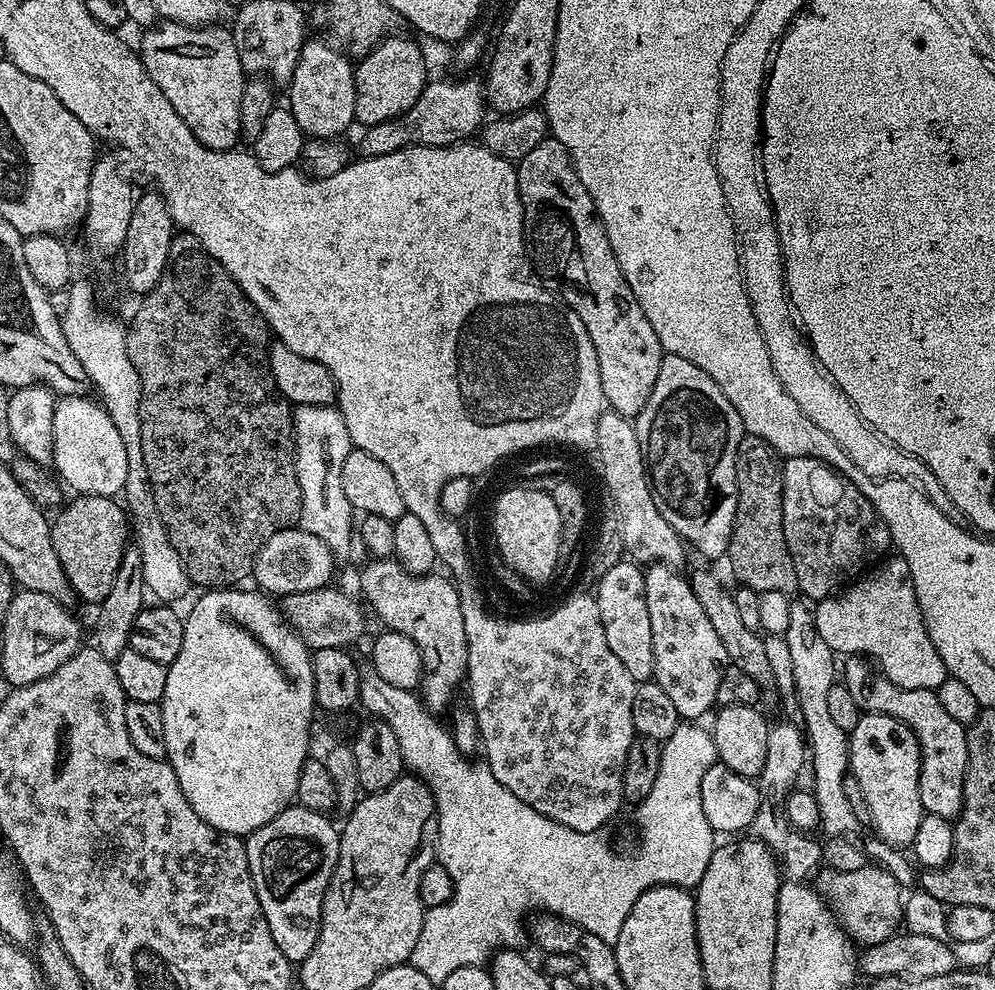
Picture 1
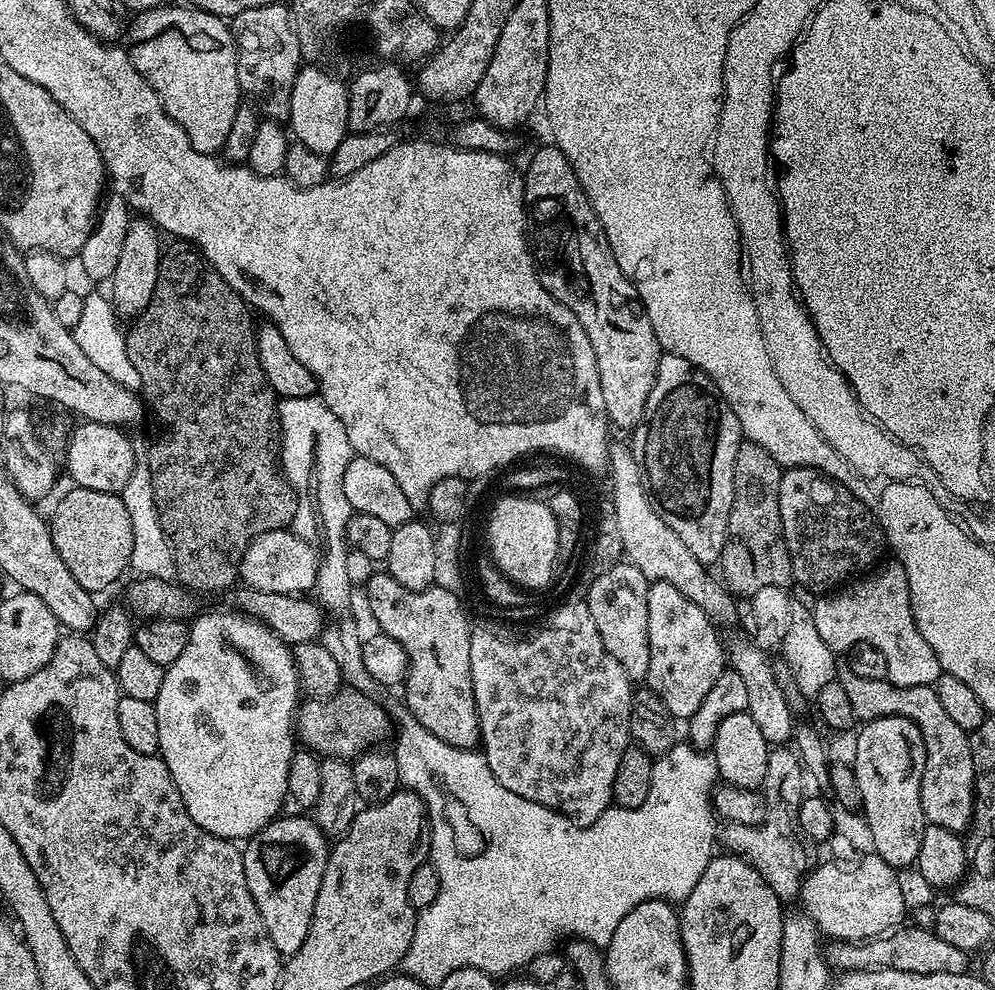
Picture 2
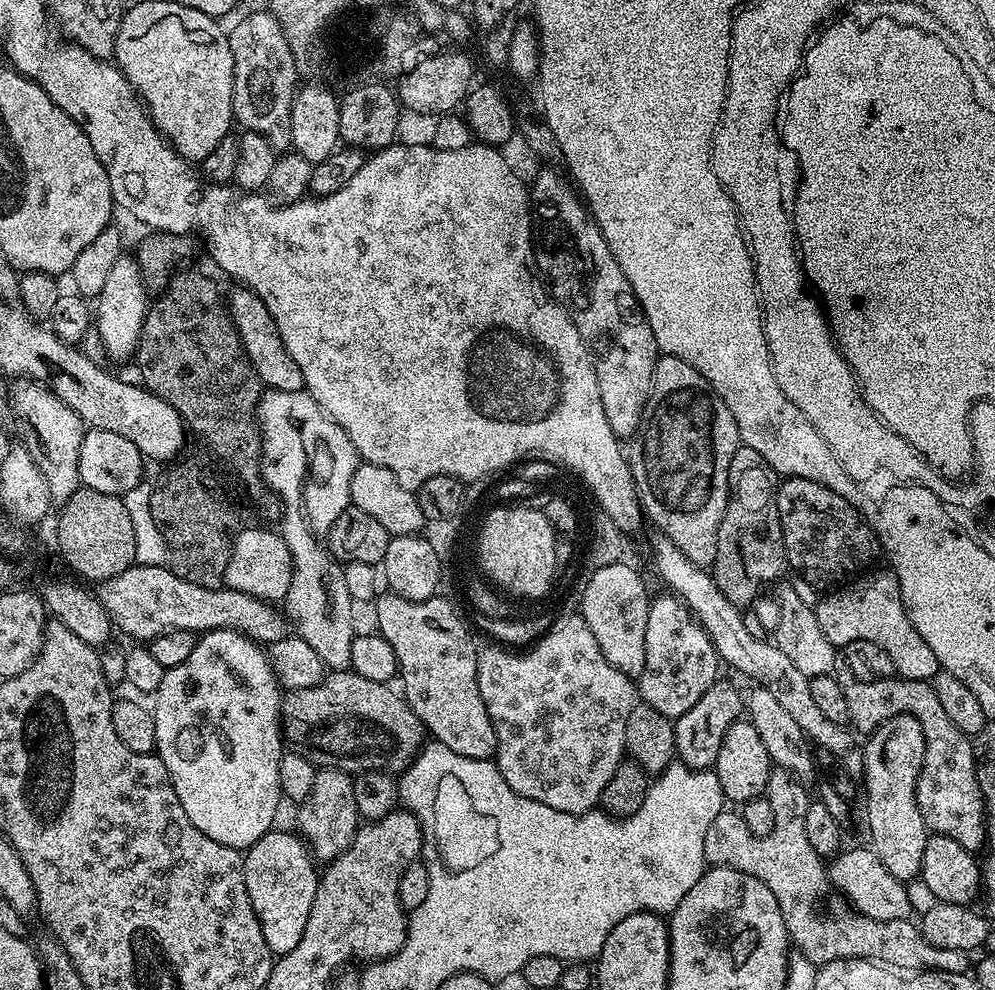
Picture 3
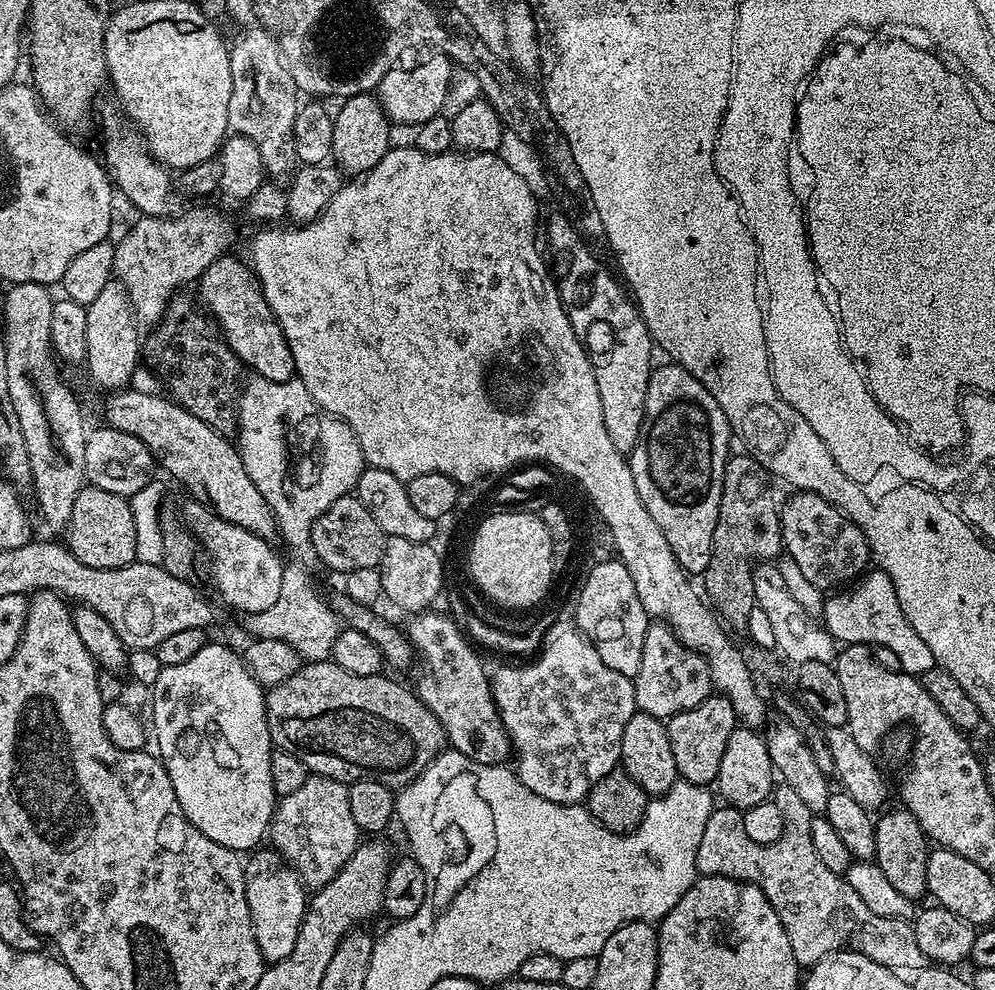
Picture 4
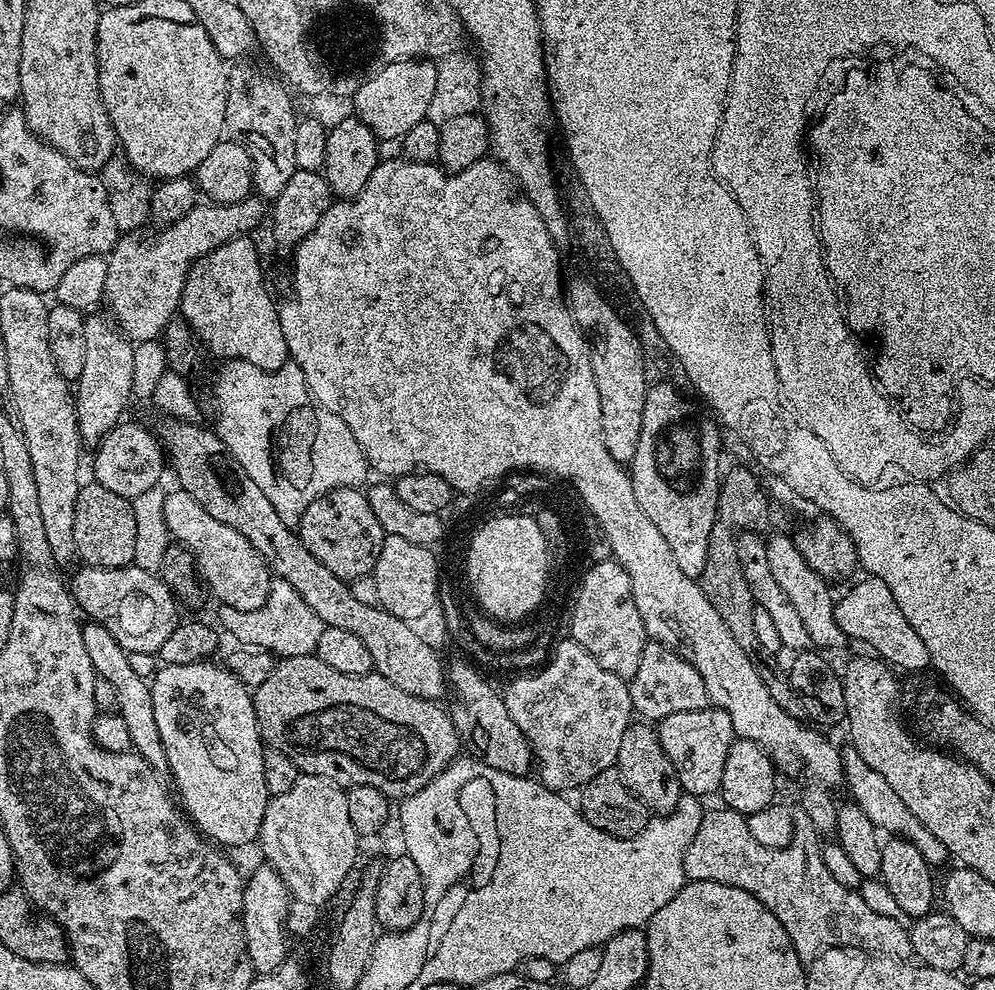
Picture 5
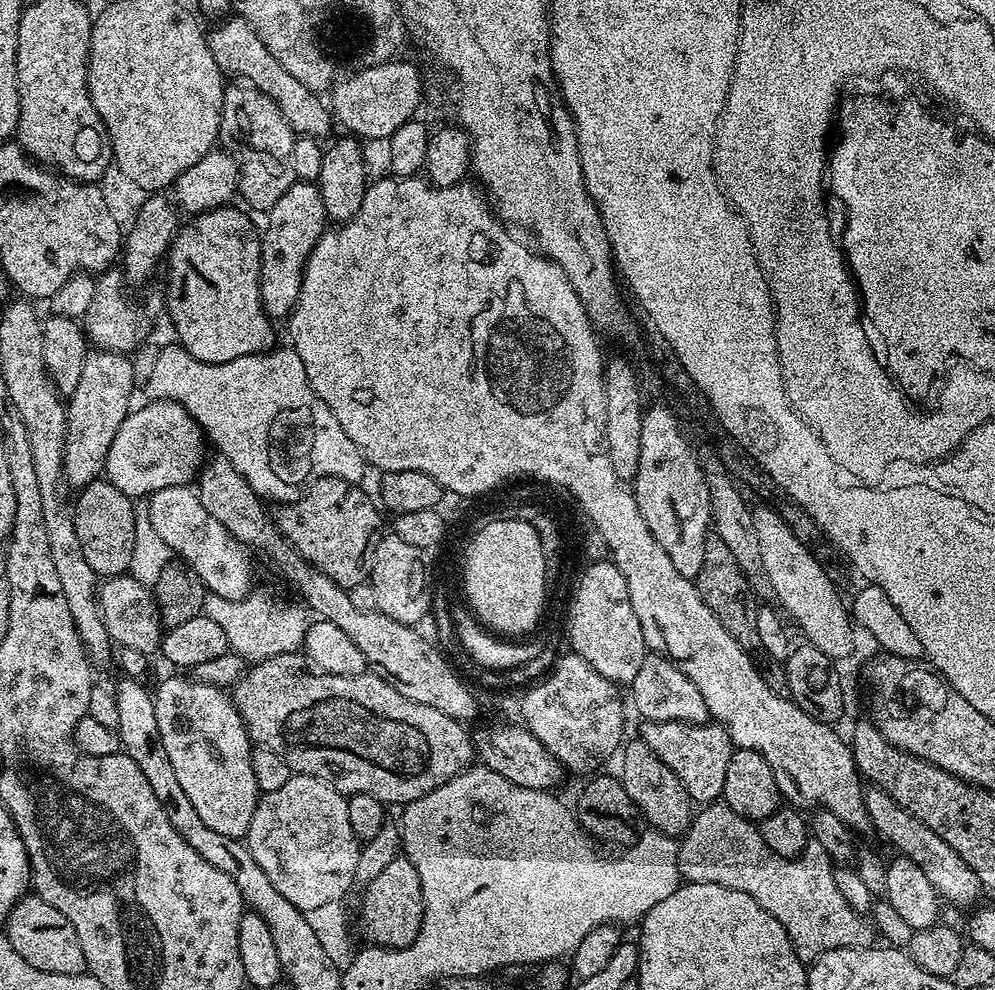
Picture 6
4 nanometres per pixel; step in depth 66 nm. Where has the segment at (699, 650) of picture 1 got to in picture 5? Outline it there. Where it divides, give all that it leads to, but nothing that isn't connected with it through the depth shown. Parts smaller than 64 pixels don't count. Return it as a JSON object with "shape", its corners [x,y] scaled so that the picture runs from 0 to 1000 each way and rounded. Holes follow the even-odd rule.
{"shape":[[[658,648],[648,649],[645,669],[641,669],[641,681],[631,688],[635,714],[648,728],[662,729],[673,721],[685,721],[685,717],[706,717],[713,714],[712,694],[693,669],[689,669],[676,655]]]}

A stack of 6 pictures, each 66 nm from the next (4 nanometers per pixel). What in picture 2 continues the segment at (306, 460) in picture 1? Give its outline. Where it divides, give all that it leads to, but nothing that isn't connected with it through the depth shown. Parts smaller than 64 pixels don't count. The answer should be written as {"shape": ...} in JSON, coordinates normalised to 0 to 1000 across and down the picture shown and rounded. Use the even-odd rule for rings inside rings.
{"shape":[[[318,400],[282,403],[277,422],[281,445],[279,468],[297,500],[297,514],[291,536],[301,545],[322,545],[321,553],[324,555],[322,571],[318,577],[316,606],[328,619],[329,625],[331,622],[334,627],[325,631],[320,643],[321,649],[326,651],[328,657],[332,657],[336,669],[340,669],[349,694],[358,699],[377,700],[380,695],[378,687],[368,681],[368,673],[364,669],[366,646],[358,635],[357,624],[354,623],[356,591],[348,580],[351,553],[346,540],[348,531],[356,520],[352,507],[348,507],[348,499],[344,496],[344,479],[348,479],[348,471],[356,460],[352,442],[348,442],[348,430],[344,430],[341,422]]]}

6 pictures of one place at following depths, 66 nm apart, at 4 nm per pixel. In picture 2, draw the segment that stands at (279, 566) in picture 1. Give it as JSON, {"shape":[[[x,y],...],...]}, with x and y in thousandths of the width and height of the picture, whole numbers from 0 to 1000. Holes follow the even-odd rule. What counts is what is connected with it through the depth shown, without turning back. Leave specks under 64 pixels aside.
{"shape":[[[280,533],[255,542],[246,553],[240,585],[250,594],[271,600],[306,600],[317,591],[321,571],[319,555],[311,546],[301,545],[291,535]]]}

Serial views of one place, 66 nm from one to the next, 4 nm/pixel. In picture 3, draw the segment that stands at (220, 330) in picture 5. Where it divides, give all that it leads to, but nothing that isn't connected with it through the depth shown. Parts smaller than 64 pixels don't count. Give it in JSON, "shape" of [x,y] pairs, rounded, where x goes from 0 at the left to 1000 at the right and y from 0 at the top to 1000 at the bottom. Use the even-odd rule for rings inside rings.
{"shape":[[[241,289],[238,292],[233,299],[233,307],[231,303],[233,324],[237,336],[241,338],[241,343],[245,347],[246,358],[251,362],[255,374],[261,379],[262,389],[269,394],[307,395],[304,374],[299,374],[295,362],[291,362],[291,354],[287,354],[283,337],[279,337],[279,329],[271,313],[267,313],[263,301],[259,301],[252,291]]]}

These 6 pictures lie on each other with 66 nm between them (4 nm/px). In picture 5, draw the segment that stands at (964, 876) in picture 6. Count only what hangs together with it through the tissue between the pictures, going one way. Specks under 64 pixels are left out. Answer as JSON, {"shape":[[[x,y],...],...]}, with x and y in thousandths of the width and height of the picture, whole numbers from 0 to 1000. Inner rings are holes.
{"shape":[[[855,754],[849,755],[845,759],[844,765],[848,775],[847,795],[852,796],[853,802],[856,803],[853,804],[855,811],[865,816],[881,838],[888,842],[899,842],[904,847],[913,848],[919,855],[923,855],[924,862],[927,863],[927,867],[931,867],[933,873],[944,875],[944,873],[952,874],[954,872],[955,866],[951,855],[947,855],[947,851],[943,851],[943,846],[939,846],[939,842],[935,842],[935,838],[931,838],[931,834],[927,834],[927,830],[923,830],[923,826],[919,826],[919,822],[915,822],[911,810],[907,810],[907,806],[903,806],[903,801],[890,791],[890,786],[886,786],[886,782],[880,781],[862,763],[862,758],[858,758]]]}

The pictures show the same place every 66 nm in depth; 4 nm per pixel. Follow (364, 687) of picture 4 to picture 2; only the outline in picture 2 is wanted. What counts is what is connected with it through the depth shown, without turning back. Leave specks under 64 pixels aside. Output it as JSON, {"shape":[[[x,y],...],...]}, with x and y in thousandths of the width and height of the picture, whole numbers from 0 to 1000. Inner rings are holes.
{"shape":[[[347,694],[330,707],[307,706],[297,716],[295,742],[307,757],[323,765],[357,769],[367,760],[385,753],[382,751],[395,742],[396,728],[391,716],[385,715],[378,705],[377,702]]]}

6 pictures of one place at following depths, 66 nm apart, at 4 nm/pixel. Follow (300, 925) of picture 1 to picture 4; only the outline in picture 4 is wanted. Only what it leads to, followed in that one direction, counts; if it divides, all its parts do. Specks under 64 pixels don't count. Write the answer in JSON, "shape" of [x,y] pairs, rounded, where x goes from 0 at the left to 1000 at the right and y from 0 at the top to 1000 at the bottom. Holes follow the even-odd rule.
{"shape":[[[269,855],[265,856],[254,860],[248,866],[245,874],[245,894],[259,960],[263,960],[266,971],[276,972],[285,970],[287,964],[295,960],[295,952],[299,952],[299,939],[306,929],[306,920],[310,918],[312,905],[296,877],[280,861]]]}

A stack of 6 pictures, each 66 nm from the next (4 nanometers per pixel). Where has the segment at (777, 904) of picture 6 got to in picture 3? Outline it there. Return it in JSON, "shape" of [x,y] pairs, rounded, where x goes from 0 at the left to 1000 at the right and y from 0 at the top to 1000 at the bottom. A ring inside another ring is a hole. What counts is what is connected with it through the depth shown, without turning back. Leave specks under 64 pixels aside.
{"shape":[[[777,775],[772,787],[770,806],[774,814],[780,816],[780,833],[774,842],[760,844],[750,834],[747,823],[743,819],[729,818],[722,821],[718,830],[714,830],[714,838],[710,838],[710,855],[708,856],[708,872],[717,877],[737,877],[746,879],[746,883],[754,883],[754,887],[762,887],[766,895],[774,898],[774,903],[782,907],[782,919],[786,919],[786,931],[790,931],[792,948],[799,961],[808,966],[815,974],[821,976],[833,974],[839,970],[882,970],[885,974],[893,974],[895,978],[914,978],[917,983],[944,980],[963,984],[972,983],[974,963],[967,960],[947,960],[943,956],[935,956],[931,947],[925,942],[924,936],[916,928],[905,930],[880,930],[874,926],[861,923],[855,916],[836,917],[833,921],[824,922],[824,912],[828,904],[834,900],[833,878],[829,870],[814,855],[810,847],[810,818],[814,805],[809,789],[803,788],[797,780],[788,776]]]}

